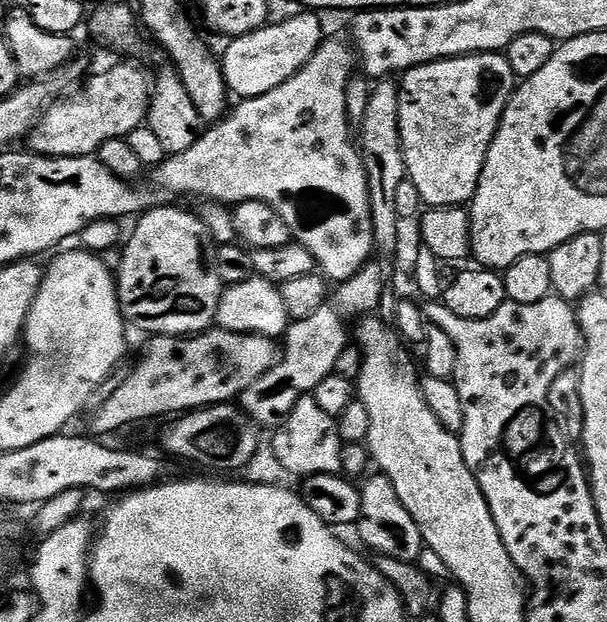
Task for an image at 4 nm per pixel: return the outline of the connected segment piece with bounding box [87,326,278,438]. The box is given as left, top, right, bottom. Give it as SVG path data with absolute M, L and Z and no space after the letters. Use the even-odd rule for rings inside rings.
M219 326L198 336L152 336L149 341L132 373L120 385L115 385L110 396L95 409L97 412L87 429L93 437L108 438L104 436L143 420L156 420L159 416L172 418L198 408L235 401L257 378L269 372L278 359L275 339L227 332Z

